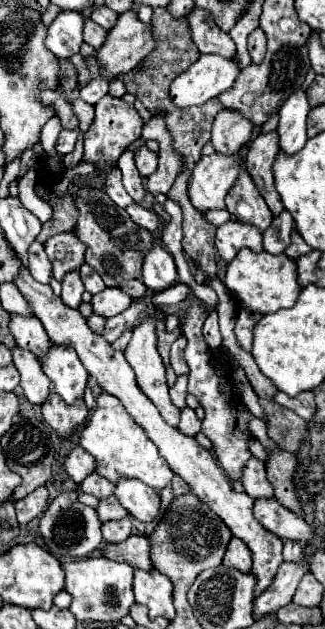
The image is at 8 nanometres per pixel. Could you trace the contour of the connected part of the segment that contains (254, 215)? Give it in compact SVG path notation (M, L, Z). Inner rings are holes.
M244 171L240 173L238 181L234 183L234 187L230 189L230 193L226 195L226 209L240 221L240 223L248 223L258 227L262 233L270 227L274 215L268 209L266 201L262 199L262 195L258 193L258 189L254 187L250 175Z

